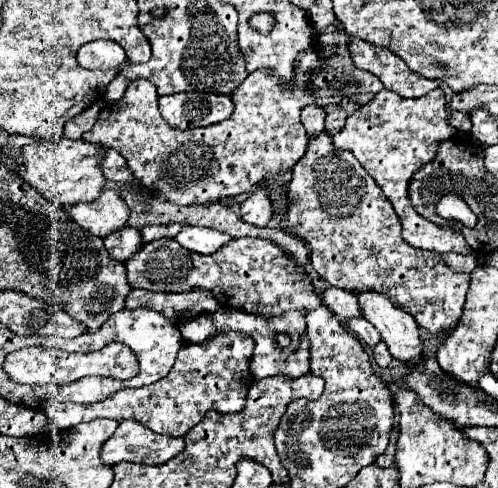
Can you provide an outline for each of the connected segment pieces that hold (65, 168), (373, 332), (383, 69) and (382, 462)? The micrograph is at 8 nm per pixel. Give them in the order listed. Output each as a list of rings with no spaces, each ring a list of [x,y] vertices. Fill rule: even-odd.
[[[62,138],[58,142],[48,142],[48,140],[38,140],[22,150],[22,166],[18,166],[20,176],[24,182],[34,186],[42,196],[48,200],[70,208],[72,204],[80,202],[92,202],[100,196],[100,192],[106,186],[106,178],[100,166],[104,148],[100,144],[90,144],[84,140],[70,140]],[[94,178],[94,188],[88,188]]]
[[[348,318],[346,324],[348,324],[350,332],[354,332],[360,340],[364,340],[370,348],[374,348],[382,340],[378,330],[366,318]]]
[[[350,38],[348,50],[356,68],[376,74],[384,88],[400,94],[402,98],[420,98],[436,88],[434,80],[412,72],[400,56],[384,46],[376,46],[360,38]]]
[[[394,430],[394,432],[392,432],[392,436],[390,436],[390,444],[388,444],[386,452],[384,452],[382,456],[378,456],[378,458],[376,458],[376,464],[378,464],[378,466],[390,466],[390,464],[394,462],[394,452],[396,452],[396,438],[398,438],[398,432]]]

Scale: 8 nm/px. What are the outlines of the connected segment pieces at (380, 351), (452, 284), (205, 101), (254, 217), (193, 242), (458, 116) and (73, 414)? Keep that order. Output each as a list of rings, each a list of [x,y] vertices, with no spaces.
[[[380,342],[380,344],[372,350],[372,356],[374,356],[374,360],[376,360],[376,364],[378,364],[380,368],[386,368],[386,366],[392,362],[392,356],[388,354],[388,348],[384,346],[384,342]]]
[[[326,130],[308,142],[306,154],[292,170],[288,202],[288,230],[310,244],[310,262],[320,278],[354,294],[358,290],[384,292],[394,306],[414,316],[416,324],[428,332],[456,328],[470,274],[444,266],[442,254],[418,250],[404,242],[400,220],[382,188],[364,172],[352,152],[332,144]]]
[[[180,92],[160,96],[162,118],[172,128],[200,128],[226,120],[234,110],[230,96]]]
[[[264,188],[256,190],[254,194],[248,196],[246,202],[242,202],[240,216],[244,222],[254,224],[254,226],[268,226],[272,218],[272,202],[268,200],[268,192]]]
[[[186,226],[178,236],[176,242],[184,246],[186,250],[200,252],[200,254],[212,254],[220,250],[228,242],[228,234],[208,230],[208,228],[198,228],[198,226]]]
[[[452,112],[452,116],[450,116],[450,124],[452,124],[456,130],[460,130],[460,132],[468,132],[468,130],[472,128],[472,124],[470,124],[470,116],[464,114],[464,112]]]
[[[224,332],[214,334],[208,338],[208,342],[192,344],[184,342],[178,350],[176,362],[170,370],[170,374],[162,380],[158,380],[152,386],[144,388],[124,388],[112,396],[108,396],[102,402],[96,404],[52,404],[44,412],[52,420],[54,426],[70,428],[80,422],[90,422],[96,418],[112,418],[112,420],[124,420],[134,418],[136,422],[148,426],[156,434],[166,436],[186,436],[192,426],[196,426],[204,414],[214,408],[218,412],[240,412],[244,408],[248,386],[252,386],[254,376],[250,374],[250,358],[254,350],[254,340],[248,338],[246,332]]]

